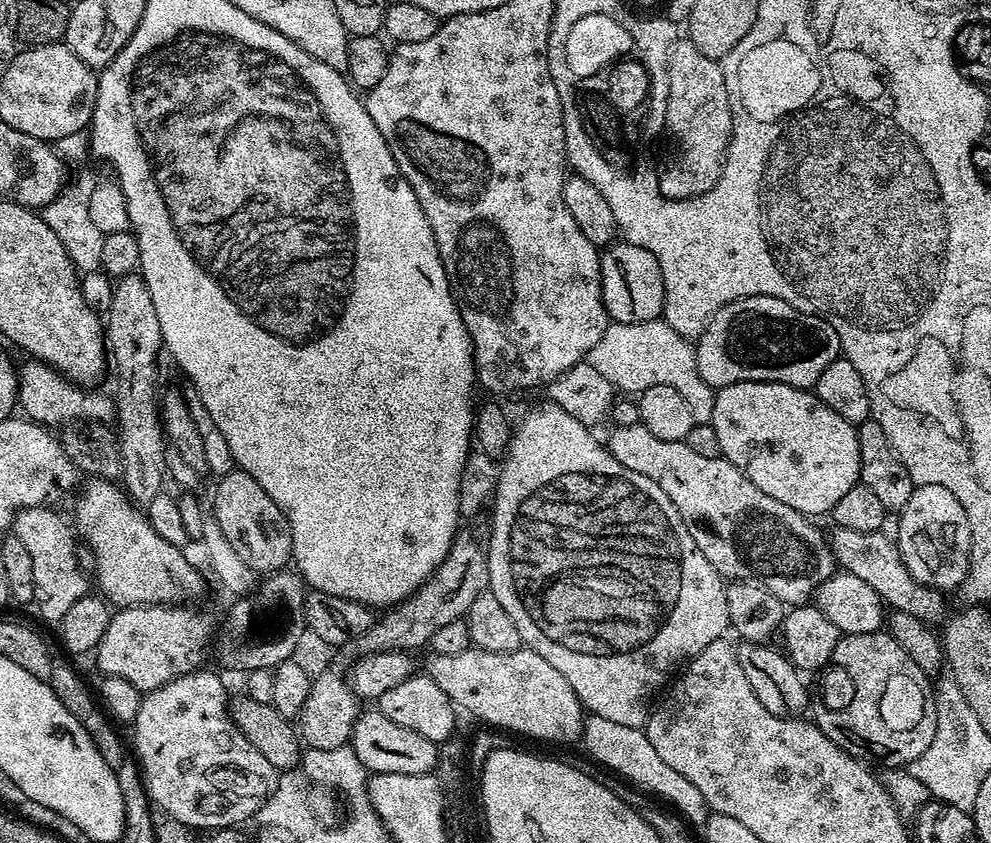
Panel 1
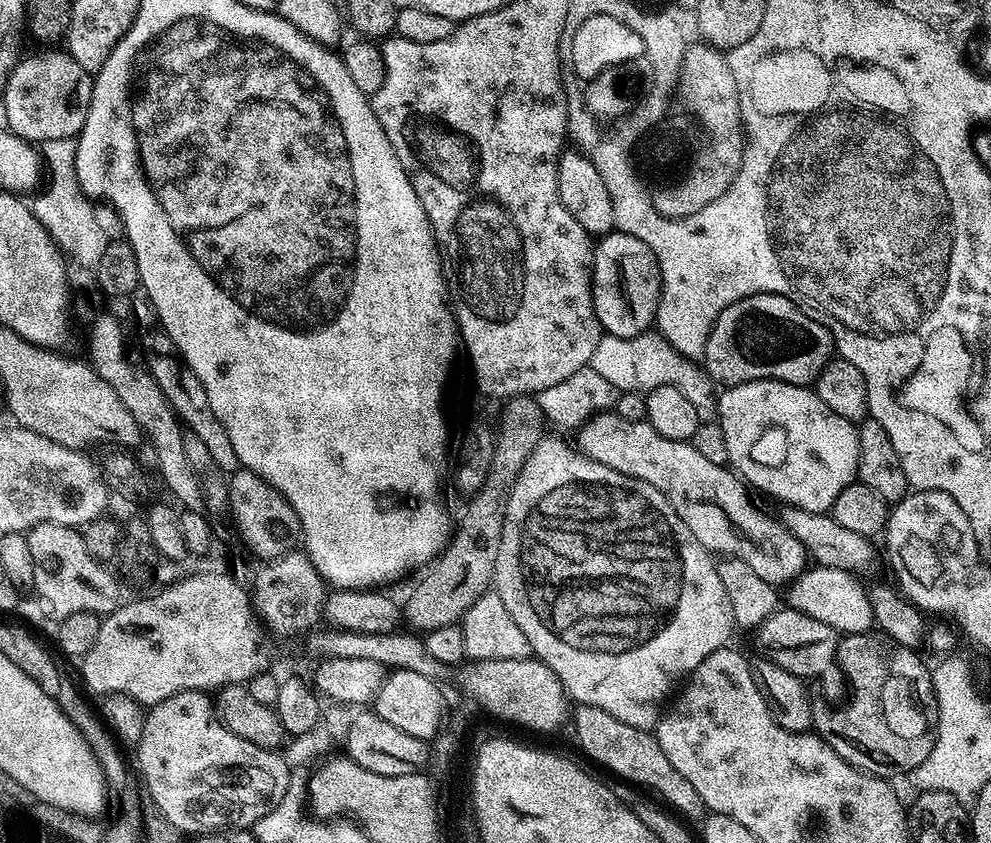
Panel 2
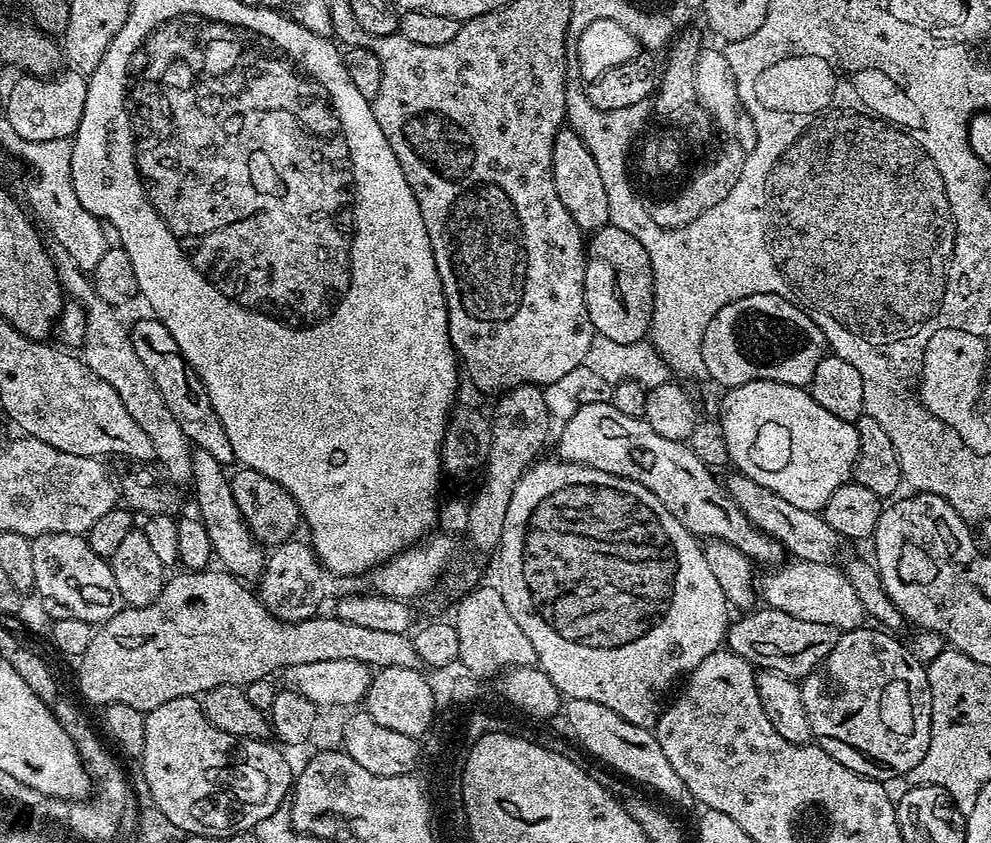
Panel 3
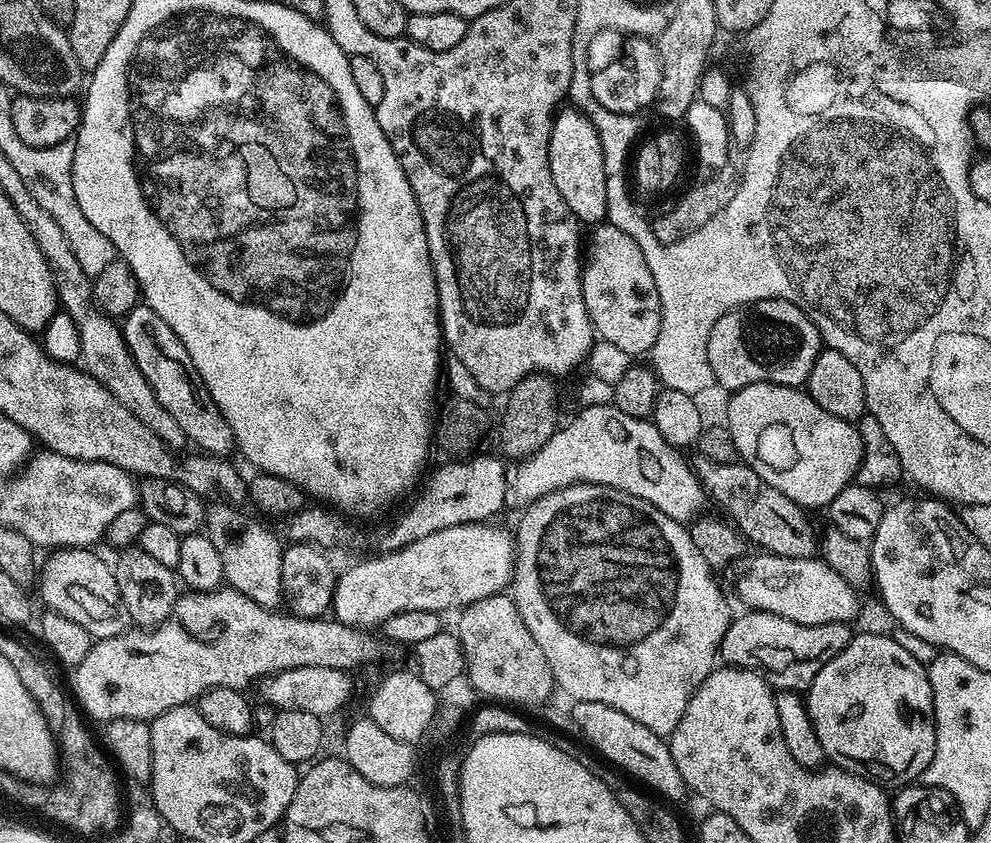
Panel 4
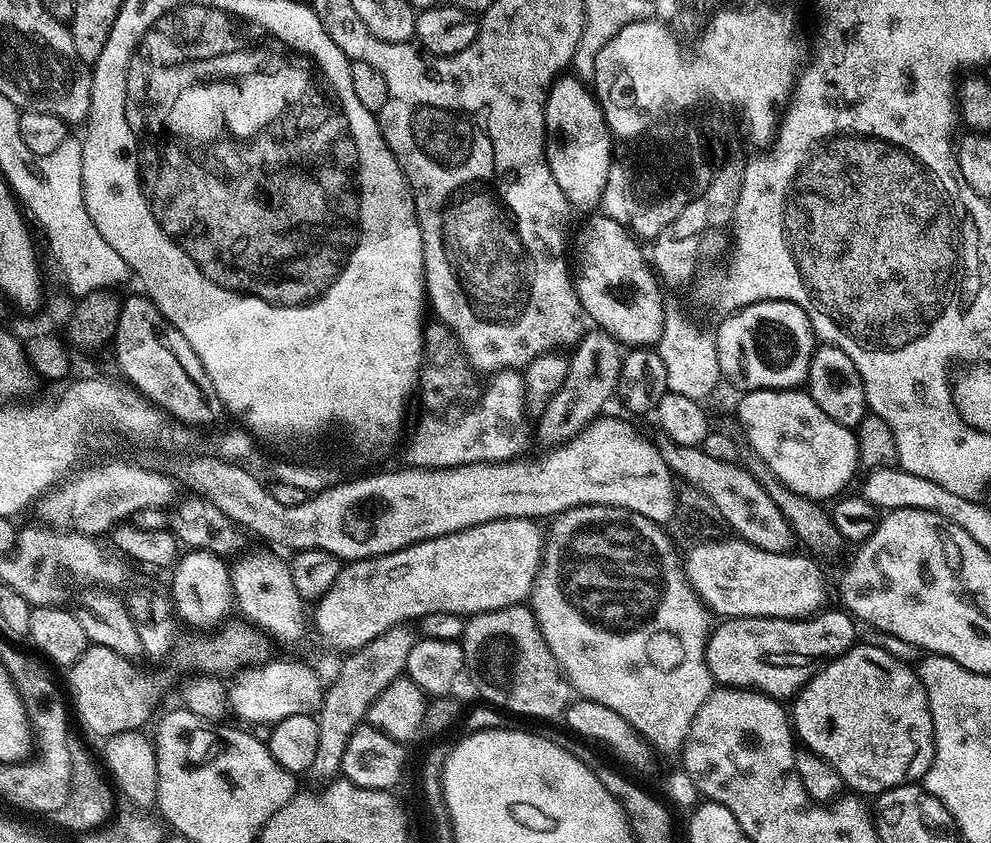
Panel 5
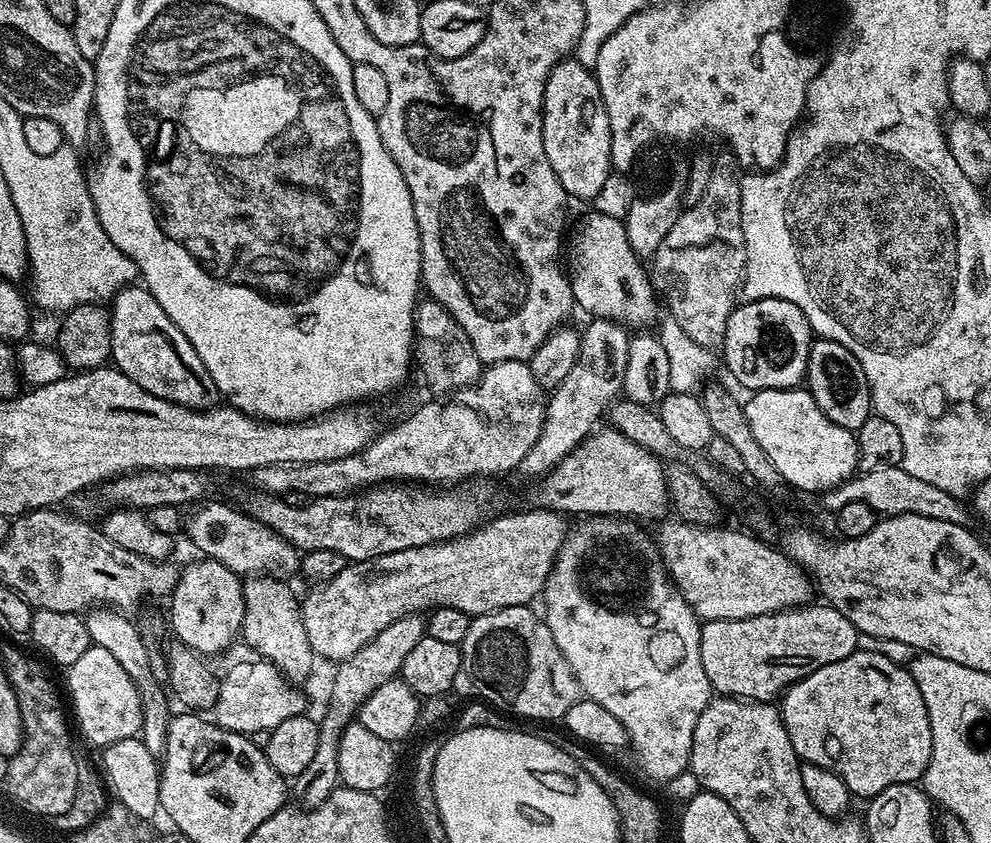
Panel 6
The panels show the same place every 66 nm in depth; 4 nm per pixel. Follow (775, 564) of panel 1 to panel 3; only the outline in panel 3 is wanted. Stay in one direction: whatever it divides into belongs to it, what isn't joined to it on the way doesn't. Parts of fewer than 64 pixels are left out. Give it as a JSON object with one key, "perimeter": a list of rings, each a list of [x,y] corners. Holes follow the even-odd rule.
{"perimeter":[[[611,402],[582,406],[573,417],[563,421],[561,428],[564,429],[560,432],[559,459],[606,470],[606,474],[630,478],[646,486],[693,536],[736,546],[757,565],[776,566],[786,556],[786,549],[779,541],[755,528],[750,518],[746,518],[722,480],[716,477],[719,475],[706,467],[687,443],[662,438],[644,419],[622,414]]]}

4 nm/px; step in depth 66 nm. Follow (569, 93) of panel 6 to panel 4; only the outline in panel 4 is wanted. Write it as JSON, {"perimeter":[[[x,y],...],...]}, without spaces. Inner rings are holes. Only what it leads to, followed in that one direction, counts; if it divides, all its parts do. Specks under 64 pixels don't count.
{"perimeter":[[[573,106],[557,111],[550,130],[548,147],[550,178],[562,194],[562,202],[584,226],[595,226],[606,217],[606,162],[602,158],[602,142],[598,130],[587,114]]]}

